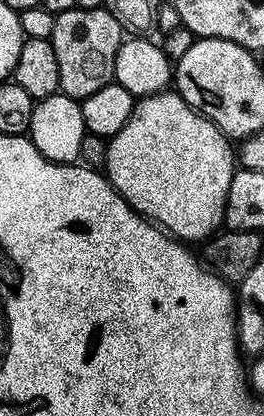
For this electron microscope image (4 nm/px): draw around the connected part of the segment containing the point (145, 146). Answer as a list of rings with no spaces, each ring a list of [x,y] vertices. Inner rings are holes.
[[[165,90],[137,99],[126,126],[107,141],[107,146],[104,168],[108,181],[145,220],[152,221],[181,242],[207,241],[221,227],[230,182],[238,170],[234,144],[222,130],[218,130],[218,126],[214,126],[214,122],[194,111],[179,92]]]

